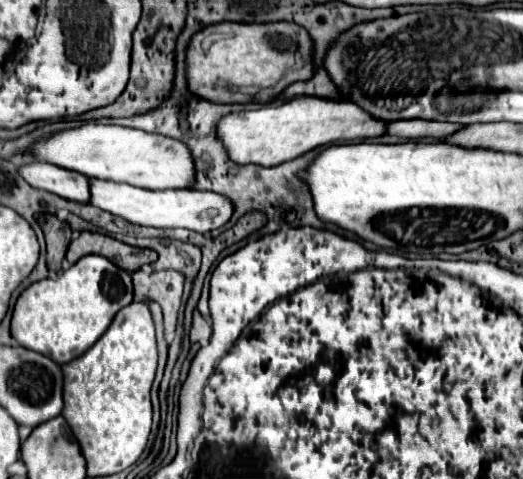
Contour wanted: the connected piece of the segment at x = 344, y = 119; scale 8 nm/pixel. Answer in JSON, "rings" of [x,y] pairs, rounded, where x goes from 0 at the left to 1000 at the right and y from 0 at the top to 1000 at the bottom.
{"rings":[[[564,200],[537,221],[511,221],[484,234],[438,238],[415,259],[415,284],[438,317],[438,330],[453,342],[499,342],[530,347],[560,334],[591,313],[625,305],[648,292],[698,292],[732,284],[740,255],[709,246],[698,230],[686,230],[679,213],[629,209],[610,200]]]}

